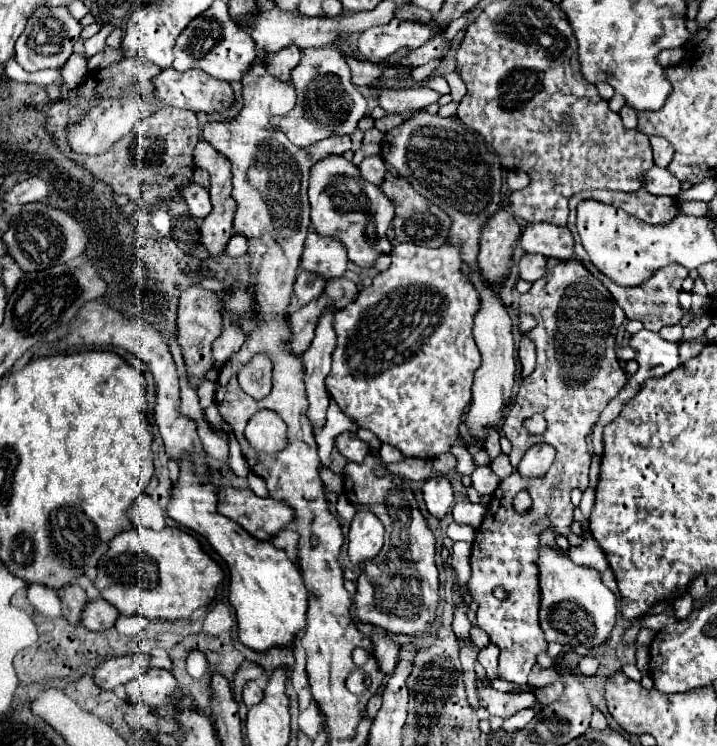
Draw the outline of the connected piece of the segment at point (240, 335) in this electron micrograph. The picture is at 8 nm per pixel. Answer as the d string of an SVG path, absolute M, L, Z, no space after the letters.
M226 325L222 329L222 335L216 339L216 343L212 345L212 357L216 365L224 365L232 353L236 353L242 343L244 343L246 335L244 331L240 331L240 327L236 325Z

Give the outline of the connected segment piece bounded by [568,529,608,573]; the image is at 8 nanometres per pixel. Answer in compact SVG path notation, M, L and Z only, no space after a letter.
M582 529L580 537L582 537L582 545L578 545L578 547L570 545L570 547L568 547L570 559L572 559L574 563L578 563L578 565L594 567L596 571L602 573L602 571L608 567L608 561L606 561L604 551L600 549L600 545L596 543L596 539L592 539L592 535L590 535L588 531Z

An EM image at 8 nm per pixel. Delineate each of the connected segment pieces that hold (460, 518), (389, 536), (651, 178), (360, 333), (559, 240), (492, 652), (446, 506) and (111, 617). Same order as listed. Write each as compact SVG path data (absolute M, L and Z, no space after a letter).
M460 501L452 509L452 517L454 517L456 523L464 523L464 525L470 525L470 527L478 529L480 523L484 521L484 511L486 511L486 507L480 505L480 503Z
M368 455L360 465L358 463L348 463L344 467L344 495L348 501L356 507L370 507L380 521L386 527L386 539L380 555L376 559L368 559L364 565L362 575L356 581L356 597L354 597L354 615L360 623L370 623L374 627L380 627L388 633L404 633L404 635L422 635L430 629L430 623L436 617L436 607L438 607L438 569L434 565L434 533L428 527L426 517L420 513L416 507L408 507L406 501L416 501L414 493L408 485L406 479L394 475L394 473L384 473L382 477L376 475L376 467L380 467L380 459L374 455Z
M656 165L644 175L642 187L654 195L678 197L678 193L680 193L680 181L674 175L670 175L668 169L662 169Z
M400 243L392 249L390 257L392 257L390 267L386 271L378 273L374 277L374 283L368 289L362 289L354 303L350 303L348 307L344 307L336 313L334 329L338 333L338 345L336 345L336 351L332 353L332 371L326 377L326 389L332 393L332 397L336 399L340 409L344 411L344 415L354 419L358 423L358 427L370 429L382 443L390 443L390 445L398 447L404 457L434 459L440 453L450 453L450 449L454 445L464 445L466 443L466 439L458 433L458 425L460 425L464 407L472 401L470 387L472 387L472 381L474 381L474 373L476 373L476 369L480 367L480 361L482 361L480 349L476 347L476 341L474 341L474 335L472 335L474 313L478 309L478 293L476 293L474 285L468 281L468 277L462 275L462 271L460 271L462 259L460 259L458 247L442 245L438 249L430 249L430 247L414 245L414 243Z
M548 223L528 225L520 237L520 245L526 253L538 253L554 259L574 257L574 239L568 227Z
M488 643L478 651L478 663L486 669L488 679L498 677L498 651L500 649L494 643Z
M444 475L428 479L422 487L422 495L426 501L426 509L438 519L442 519L454 505L452 483Z
M98 599L98 601L90 601L84 607L82 625L90 631L104 631L108 627L114 627L118 617L120 617L120 613L116 611L116 607L112 607L104 599Z

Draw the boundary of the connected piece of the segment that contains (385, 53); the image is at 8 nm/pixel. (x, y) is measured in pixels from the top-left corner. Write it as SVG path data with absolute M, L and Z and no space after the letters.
M392 19L386 25L364 31L358 39L358 51L372 63L380 63L402 47L420 47L439 32L434 23L416 23Z

